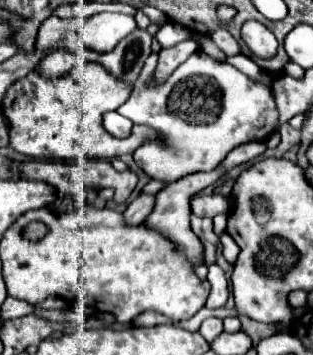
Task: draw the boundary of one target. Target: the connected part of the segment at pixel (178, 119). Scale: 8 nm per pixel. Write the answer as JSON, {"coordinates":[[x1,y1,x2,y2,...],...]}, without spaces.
{"coordinates":[[197,50,163,84,153,82,157,54,151,54,137,78,129,100,117,112,133,124,143,124,159,132,161,138,147,140,133,152,135,164,151,178,175,182,183,174,207,172,239,144,261,140,279,128,279,112,273,90,249,80,227,62,215,62,203,50]]}

